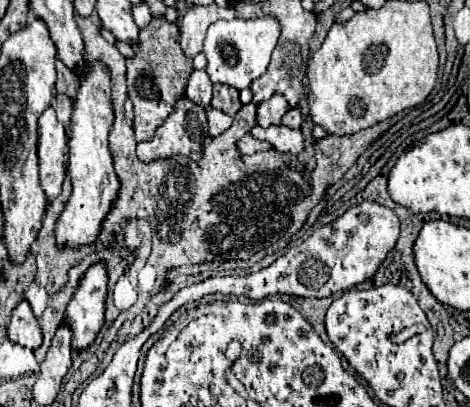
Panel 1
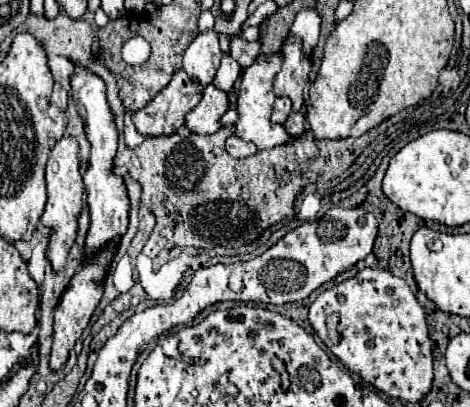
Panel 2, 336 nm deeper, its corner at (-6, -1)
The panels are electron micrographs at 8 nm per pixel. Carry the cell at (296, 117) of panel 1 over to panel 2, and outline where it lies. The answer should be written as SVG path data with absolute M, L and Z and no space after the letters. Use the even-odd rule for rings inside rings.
M298 111L298 113L290 113L286 123L284 123L286 131L290 133L290 137L300 137L304 133L304 115Z

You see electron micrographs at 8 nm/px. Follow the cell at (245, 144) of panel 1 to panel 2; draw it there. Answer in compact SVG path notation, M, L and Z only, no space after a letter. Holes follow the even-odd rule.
M232 135L226 139L226 151L234 157L234 159L242 159L242 157L250 157L258 151L258 147L254 143L248 143L248 141L242 141L240 137Z

